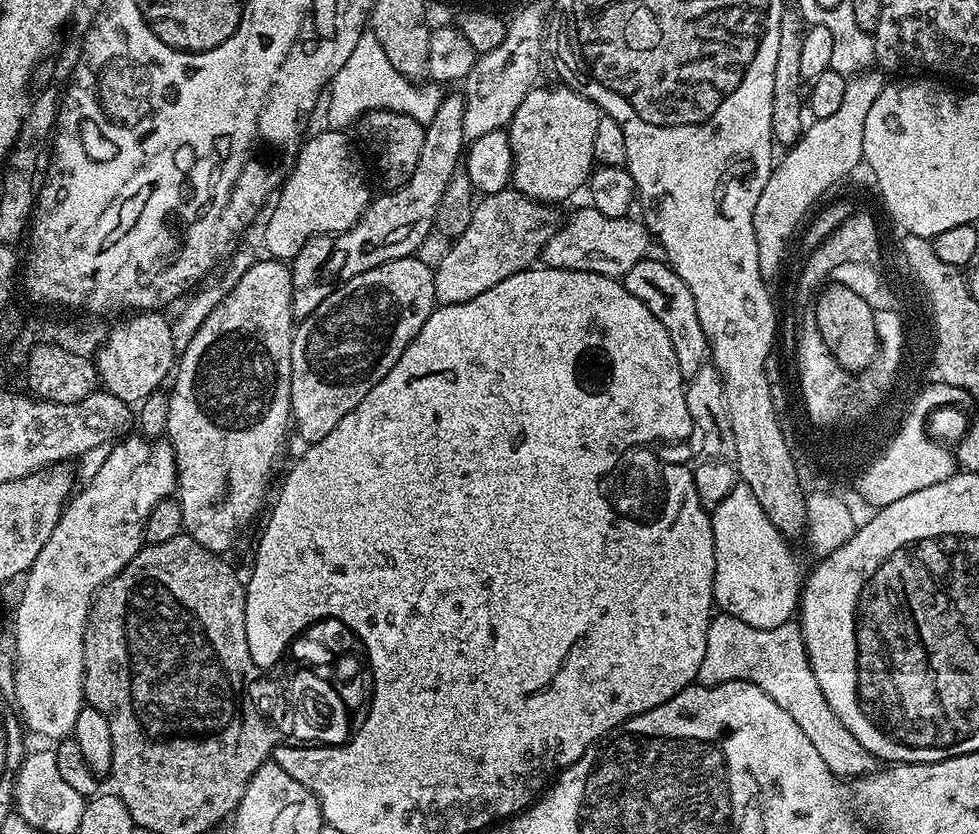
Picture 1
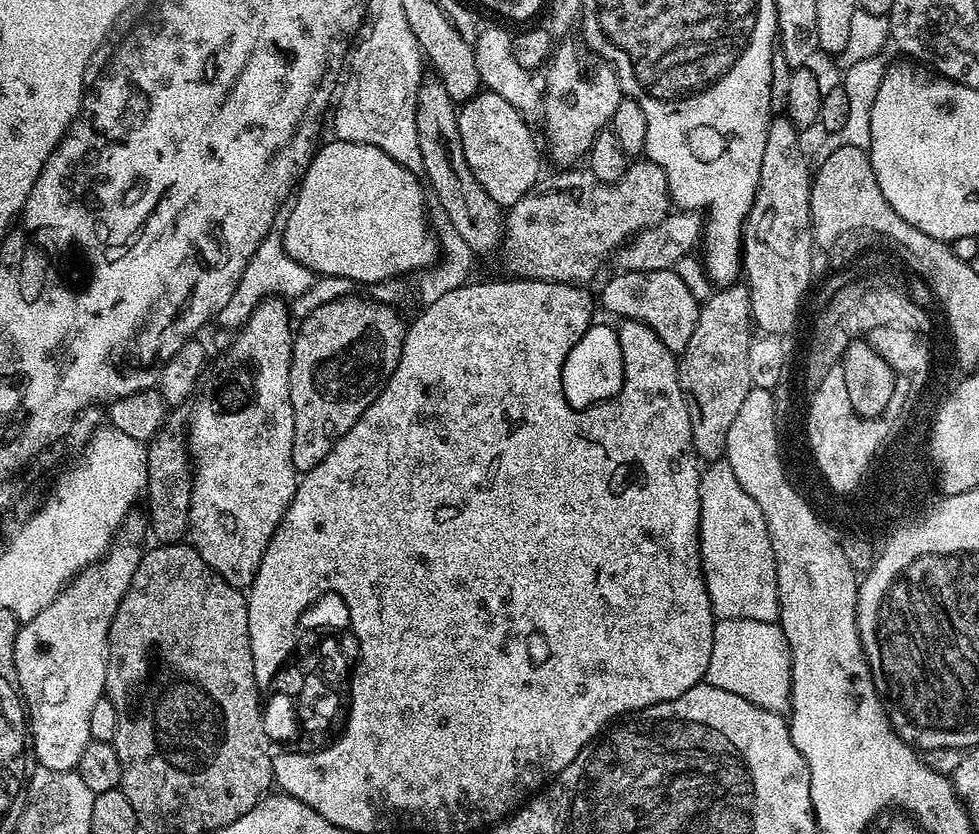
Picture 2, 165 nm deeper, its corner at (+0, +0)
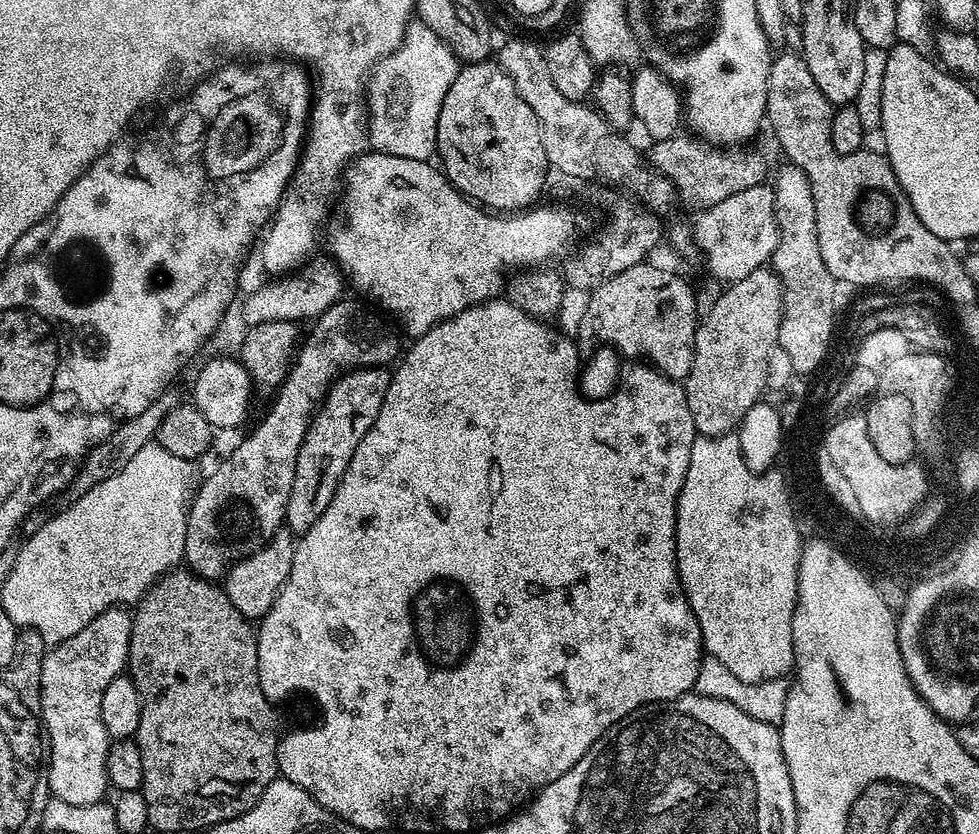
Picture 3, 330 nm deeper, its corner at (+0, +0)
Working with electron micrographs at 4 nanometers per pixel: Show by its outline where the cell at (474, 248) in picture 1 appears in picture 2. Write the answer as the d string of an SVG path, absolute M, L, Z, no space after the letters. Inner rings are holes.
M647 158L637 159L629 163L625 173L613 184L599 181L589 170L583 172L572 172L569 176L556 176L549 182L548 188L541 187L539 190L533 190L518 198L518 202L510 205L506 212L506 248L508 244L508 268L513 277L527 278L530 280L549 280L559 284L578 284L587 285L587 280L592 280L596 276L596 271L604 264L604 259L611 257L621 244L627 244L632 237L636 236L642 230L655 228L658 222L662 222L670 214L670 197L668 194L668 179L666 174L654 163Z

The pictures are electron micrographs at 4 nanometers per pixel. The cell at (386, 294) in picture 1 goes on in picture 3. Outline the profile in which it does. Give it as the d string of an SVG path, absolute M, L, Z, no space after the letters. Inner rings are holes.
M381 366L354 368L332 381L332 386L328 389L323 404L317 407L316 414L306 430L306 438L302 438L302 446L298 450L298 466L294 466L294 486L290 486L288 513L284 515L284 524L293 533L308 532L310 526L314 526L314 522L318 522L318 518L326 514L326 506L330 506L334 498L334 490L338 490L338 482L342 474L346 474L346 466L350 466L350 458L354 458L354 450L358 450L358 442L366 438L366 430L374 426L374 418L378 418L378 410L382 410L389 379L389 369Z

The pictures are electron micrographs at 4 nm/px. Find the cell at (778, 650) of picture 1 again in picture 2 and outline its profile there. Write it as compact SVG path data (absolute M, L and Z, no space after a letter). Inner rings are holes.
M719 619L704 680L716 689L726 689L747 698L759 708L787 713L791 707L792 656L779 623L756 619Z

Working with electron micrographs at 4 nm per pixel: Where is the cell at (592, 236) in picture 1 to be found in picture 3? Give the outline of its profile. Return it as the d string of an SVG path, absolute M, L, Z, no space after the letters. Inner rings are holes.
M765 182L730 194L718 206L710 206L699 213L696 224L691 225L695 251L704 255L704 264L716 280L731 282L754 274L771 261L778 246L778 226L774 218L772 184Z

